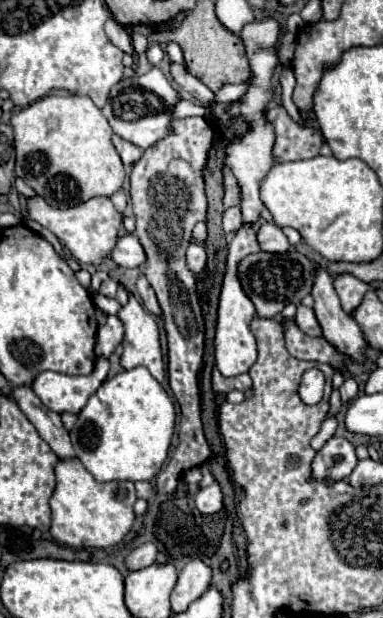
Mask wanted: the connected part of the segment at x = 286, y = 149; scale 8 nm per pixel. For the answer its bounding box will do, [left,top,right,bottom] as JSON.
[265,105,323,161]

